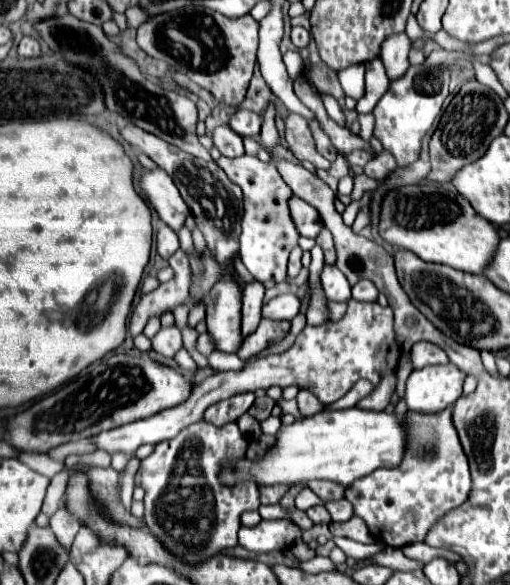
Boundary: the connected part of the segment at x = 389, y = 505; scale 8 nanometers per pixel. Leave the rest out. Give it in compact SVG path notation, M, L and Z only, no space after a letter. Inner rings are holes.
M453 406L437 414L405 412L403 426L407 426L407 442L401 464L397 468L379 468L345 490L345 498L355 506L355 516L365 520L375 540L393 548L423 542L435 520L461 506L465 496L469 496L469 464L451 412Z

